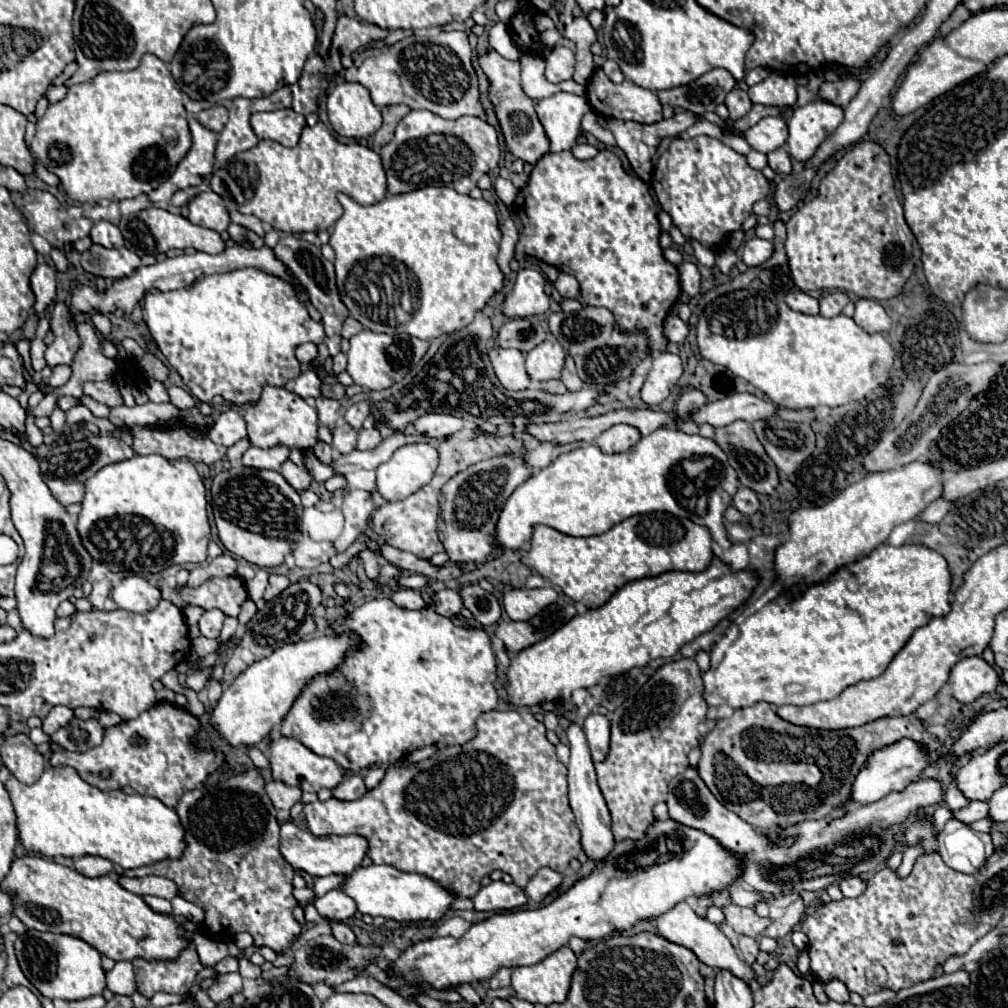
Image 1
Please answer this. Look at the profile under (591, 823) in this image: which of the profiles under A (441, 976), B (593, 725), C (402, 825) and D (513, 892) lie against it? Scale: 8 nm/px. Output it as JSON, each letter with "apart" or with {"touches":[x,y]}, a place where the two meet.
{"A":{"touches":[607,856]},"B":{"touches":[587,743]},"C":{"touches":[572,809]},"D":"apart"}

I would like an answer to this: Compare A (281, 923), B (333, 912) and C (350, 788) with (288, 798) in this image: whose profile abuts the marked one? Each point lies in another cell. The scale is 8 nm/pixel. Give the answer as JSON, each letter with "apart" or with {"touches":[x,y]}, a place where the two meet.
{"A":{"touches":[272,804]},"B":"apart","C":"apart"}

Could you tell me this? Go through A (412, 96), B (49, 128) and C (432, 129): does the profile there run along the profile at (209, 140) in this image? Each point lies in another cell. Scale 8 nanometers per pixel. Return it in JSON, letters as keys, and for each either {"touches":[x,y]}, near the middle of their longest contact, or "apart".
{"A":"apart","B":{"touches":[182,157]},"C":"apart"}

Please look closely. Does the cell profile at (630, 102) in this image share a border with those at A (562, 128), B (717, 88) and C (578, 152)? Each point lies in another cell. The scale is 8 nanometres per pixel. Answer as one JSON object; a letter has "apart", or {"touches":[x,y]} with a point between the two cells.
{"A":{"touches":[589,103]},"B":{"touches":[658,98]},"C":"apart"}

